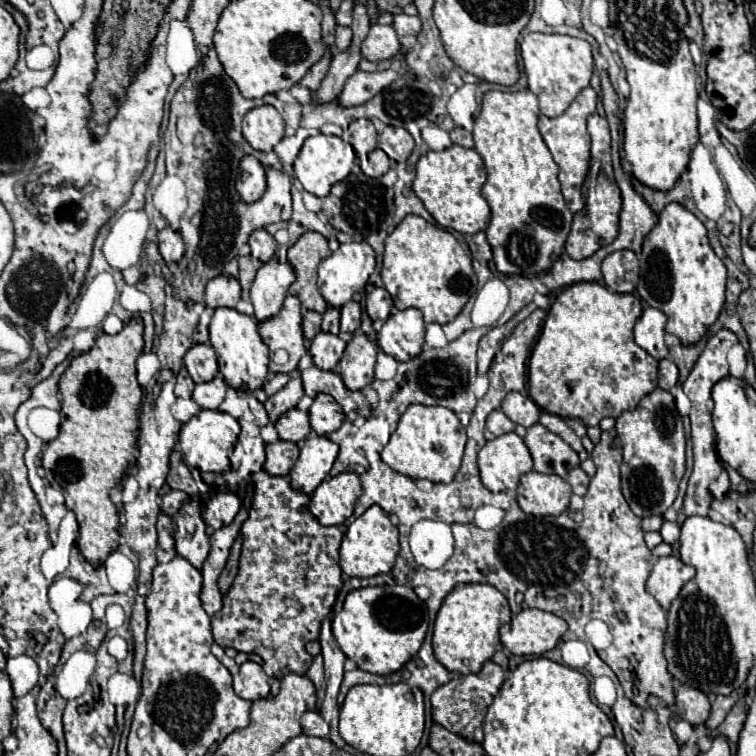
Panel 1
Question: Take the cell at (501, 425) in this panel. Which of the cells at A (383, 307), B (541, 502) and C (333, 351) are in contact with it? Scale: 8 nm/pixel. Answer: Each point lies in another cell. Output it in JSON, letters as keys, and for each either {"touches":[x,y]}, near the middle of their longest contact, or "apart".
{"A":"apart","B":"apart","C":"apart"}

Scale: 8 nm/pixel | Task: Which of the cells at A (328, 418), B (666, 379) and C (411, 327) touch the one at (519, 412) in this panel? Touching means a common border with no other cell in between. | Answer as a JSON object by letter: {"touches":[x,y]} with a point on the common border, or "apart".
{"A":"apart","B":"apart","C":"apart"}

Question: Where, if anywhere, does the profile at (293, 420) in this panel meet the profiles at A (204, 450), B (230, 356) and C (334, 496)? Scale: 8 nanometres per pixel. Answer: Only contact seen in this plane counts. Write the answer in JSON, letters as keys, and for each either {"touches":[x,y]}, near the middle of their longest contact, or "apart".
{"A":"apart","B":"apart","C":"apart"}

